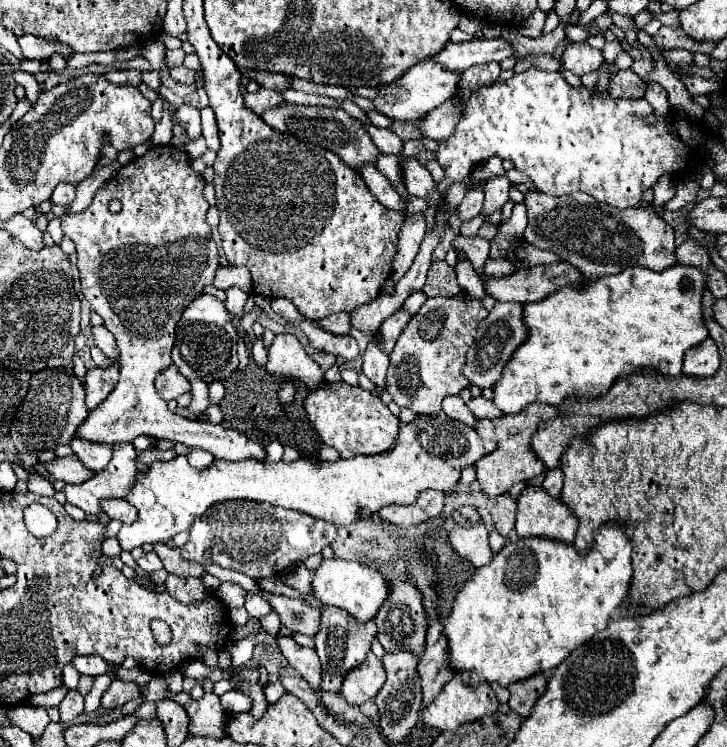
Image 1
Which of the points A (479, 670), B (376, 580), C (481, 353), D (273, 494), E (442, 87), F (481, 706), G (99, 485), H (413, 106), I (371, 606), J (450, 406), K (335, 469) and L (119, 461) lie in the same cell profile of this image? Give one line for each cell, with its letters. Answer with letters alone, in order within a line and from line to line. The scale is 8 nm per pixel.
A
B I
C
D K
E H
F
G L
J

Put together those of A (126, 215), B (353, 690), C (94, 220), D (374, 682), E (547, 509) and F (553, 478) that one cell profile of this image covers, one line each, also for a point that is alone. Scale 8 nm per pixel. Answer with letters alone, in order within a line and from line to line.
A C
B D
E
F

